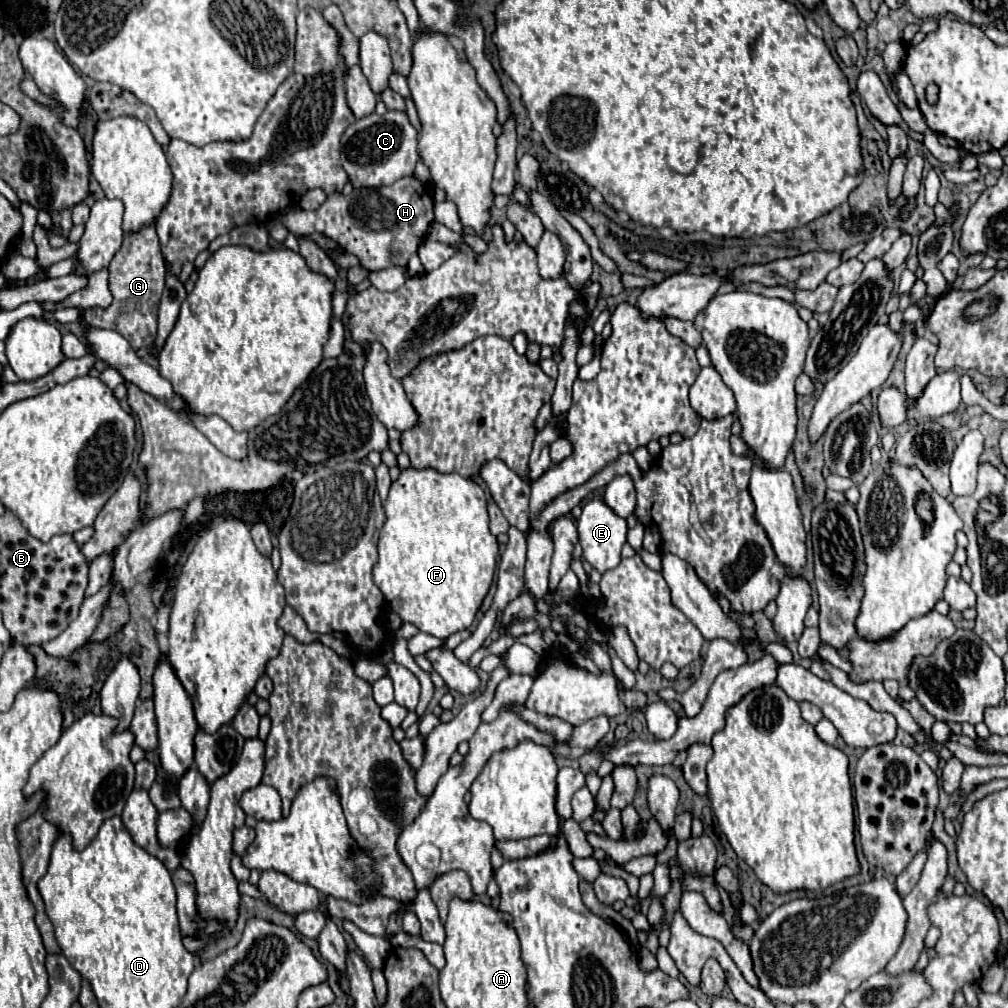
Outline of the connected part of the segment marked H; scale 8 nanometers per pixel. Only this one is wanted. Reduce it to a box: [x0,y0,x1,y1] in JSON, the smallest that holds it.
[280,177,434,271]

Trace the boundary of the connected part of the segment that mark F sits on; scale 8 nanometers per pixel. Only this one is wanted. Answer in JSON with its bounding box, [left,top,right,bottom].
[372,469,498,637]

